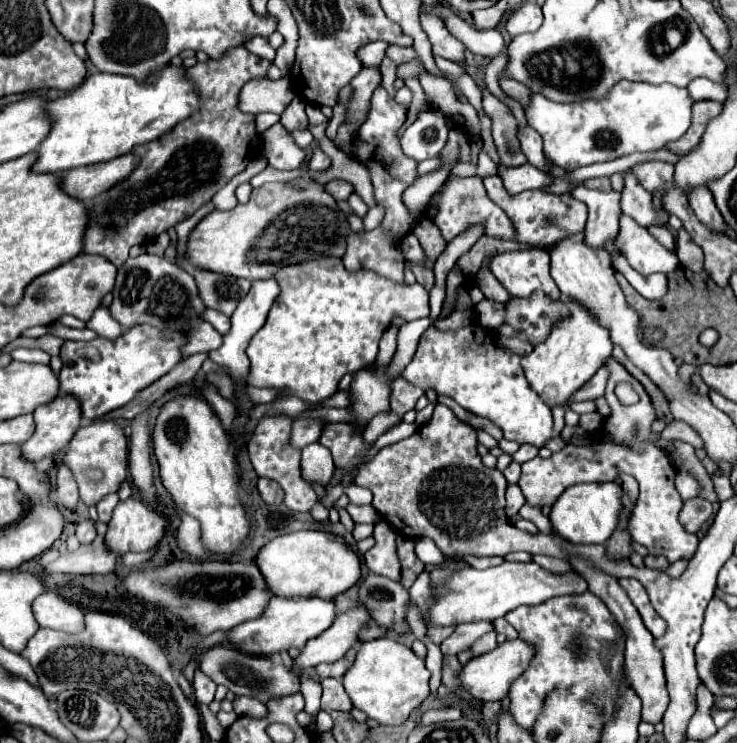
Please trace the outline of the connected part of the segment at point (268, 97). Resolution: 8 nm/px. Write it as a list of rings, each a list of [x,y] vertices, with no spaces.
[[[256,78],[242,88],[240,110],[250,114],[260,114],[260,112],[282,114],[286,106],[292,102],[292,98],[294,98],[294,90],[290,78],[282,78],[282,80]]]

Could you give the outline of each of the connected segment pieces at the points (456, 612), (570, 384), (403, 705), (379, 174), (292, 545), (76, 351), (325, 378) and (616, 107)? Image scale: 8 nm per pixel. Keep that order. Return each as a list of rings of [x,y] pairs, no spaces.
[[[504,562],[496,568],[488,568],[488,570],[476,570],[472,566],[466,566],[462,570],[456,570],[450,578],[450,582],[446,582],[444,588],[444,594],[438,592],[438,596],[434,596],[430,608],[428,608],[428,584],[430,584],[430,578],[428,578],[428,572],[422,572],[418,576],[418,580],[414,582],[414,586],[410,588],[410,600],[414,600],[422,612],[422,616],[426,616],[426,612],[430,612],[430,618],[424,618],[424,620],[430,620],[434,624],[464,624],[464,622],[478,622],[478,620],[496,620],[500,616],[506,616],[510,610],[522,606],[522,604],[528,604],[528,606],[534,606],[534,604],[542,604],[554,596],[564,596],[564,594],[582,594],[586,592],[586,580],[570,570],[570,572],[564,572],[564,574],[552,574],[544,568],[540,568],[538,564],[516,564],[516,562]]]
[[[568,302],[568,308],[572,310],[572,318],[566,318],[552,330],[550,338],[546,338],[540,346],[534,346],[534,350],[522,358],[522,370],[536,394],[548,404],[554,406],[568,406],[568,400],[574,392],[578,392],[600,366],[604,366],[606,358],[612,356],[612,342],[608,342],[608,334],[580,310],[580,306],[572,306]]]
[[[390,636],[362,642],[352,668],[342,676],[342,684],[354,704],[384,726],[402,724],[414,708],[418,708],[430,692],[430,672],[424,658],[418,658],[412,648],[396,642]]]
[[[378,86],[372,94],[372,108],[370,108],[370,116],[366,120],[366,124],[360,126],[358,136],[354,140],[356,146],[356,156],[358,160],[370,170],[372,176],[372,184],[374,184],[374,196],[376,202],[382,204],[386,208],[386,218],[382,222],[384,228],[388,228],[392,234],[406,234],[410,232],[418,218],[412,216],[404,202],[402,202],[402,192],[418,178],[416,174],[416,162],[408,160],[408,156],[400,150],[400,142],[396,138],[398,128],[404,124],[406,120],[406,108],[400,106],[396,100],[390,100],[386,90],[382,86]]]
[[[302,530],[278,536],[256,556],[272,594],[316,594],[336,598],[360,580],[360,558],[340,536],[322,530]]]
[[[134,326],[122,332],[116,340],[96,338],[92,342],[72,342],[64,340],[60,348],[62,370],[60,394],[72,394],[80,400],[84,422],[108,414],[124,404],[128,404],[138,390],[150,386],[164,374],[168,374],[184,356],[182,346],[186,336],[176,328],[156,328],[156,326]]]
[[[320,258],[320,262],[288,266],[278,270],[274,278],[278,280],[282,292],[270,308],[266,324],[248,344],[250,374],[246,376],[246,384],[256,388],[274,388],[280,392],[280,396],[296,396],[314,406],[338,392],[338,382],[344,378],[344,374],[356,372],[368,366],[368,362],[374,362],[378,340],[390,326],[394,314],[406,320],[416,320],[430,314],[428,290],[418,282],[412,286],[392,286],[392,282],[386,282],[386,278],[380,278],[370,270],[348,272],[340,258]]]
[[[622,80],[602,102],[588,100],[576,104],[558,104],[542,94],[532,94],[524,114],[528,124],[542,136],[546,158],[556,166],[576,170],[580,166],[616,160],[632,152],[660,150],[668,142],[682,138],[692,126],[692,102],[694,100],[686,88]]]

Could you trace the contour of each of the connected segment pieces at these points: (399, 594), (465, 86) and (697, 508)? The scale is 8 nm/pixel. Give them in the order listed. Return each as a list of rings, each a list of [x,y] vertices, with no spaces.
[[[370,574],[364,582],[358,584],[358,594],[360,602],[364,602],[368,610],[372,610],[372,618],[376,618],[382,628],[398,636],[404,636],[408,632],[408,590],[400,582]]]
[[[464,74],[462,78],[458,78],[458,84],[460,84],[460,88],[462,88],[466,100],[468,100],[478,112],[482,112],[482,94],[480,94],[476,82],[474,82],[468,74]]]
[[[694,498],[692,502],[684,502],[684,506],[680,510],[680,524],[688,532],[696,534],[698,530],[694,530],[694,528],[702,528],[710,516],[712,516],[712,504],[704,498]]]

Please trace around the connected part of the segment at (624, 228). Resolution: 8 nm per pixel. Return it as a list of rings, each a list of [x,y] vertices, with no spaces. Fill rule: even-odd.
[[[620,214],[620,232],[616,236],[616,248],[626,256],[628,264],[640,274],[662,272],[668,274],[676,270],[678,256],[664,248],[656,238],[648,234],[646,228],[632,222],[630,216]]]

